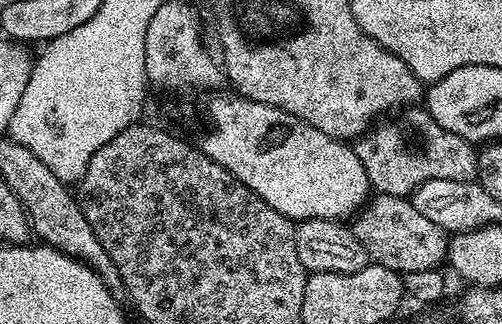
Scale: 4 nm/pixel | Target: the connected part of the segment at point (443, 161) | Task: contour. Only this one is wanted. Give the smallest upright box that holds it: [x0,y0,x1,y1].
[353,106,479,197]

